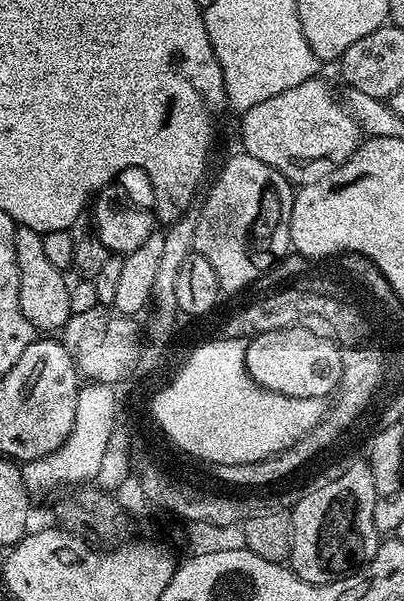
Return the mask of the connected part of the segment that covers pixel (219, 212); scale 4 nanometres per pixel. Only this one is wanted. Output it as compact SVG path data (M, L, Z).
M237 153L225 161L224 168L217 173L216 180L208 191L208 200L199 204L192 246L195 254L210 261L210 269L214 269L214 277L218 277L221 292L240 291L251 283L255 284L261 274L267 271L278 257L285 254L284 243L286 247L289 242L293 194L293 184L289 183L286 177L282 177L278 169L266 165L266 161L258 161L258 157Z

